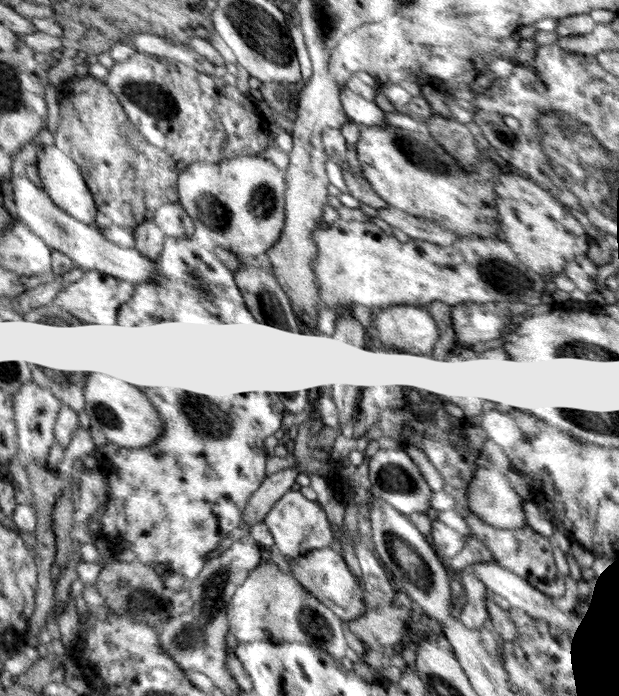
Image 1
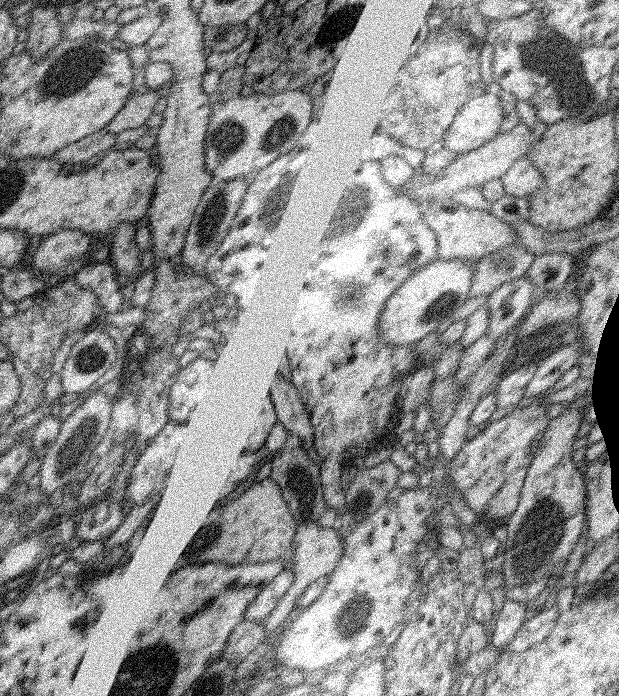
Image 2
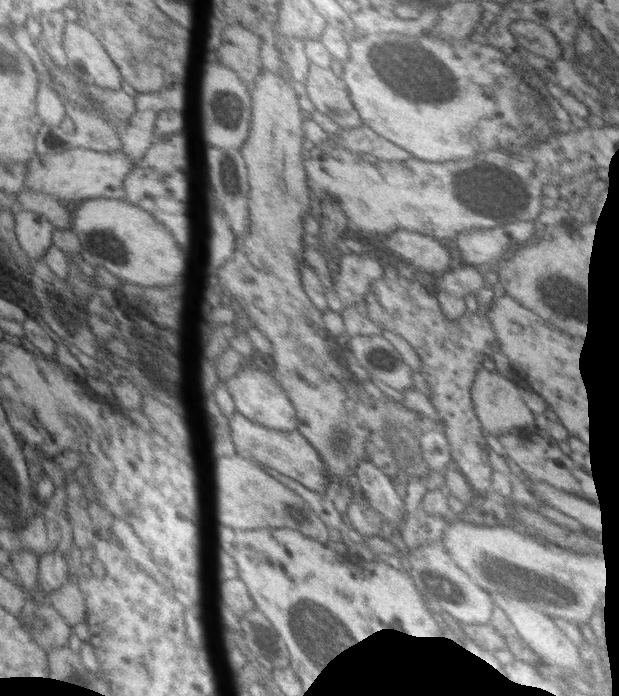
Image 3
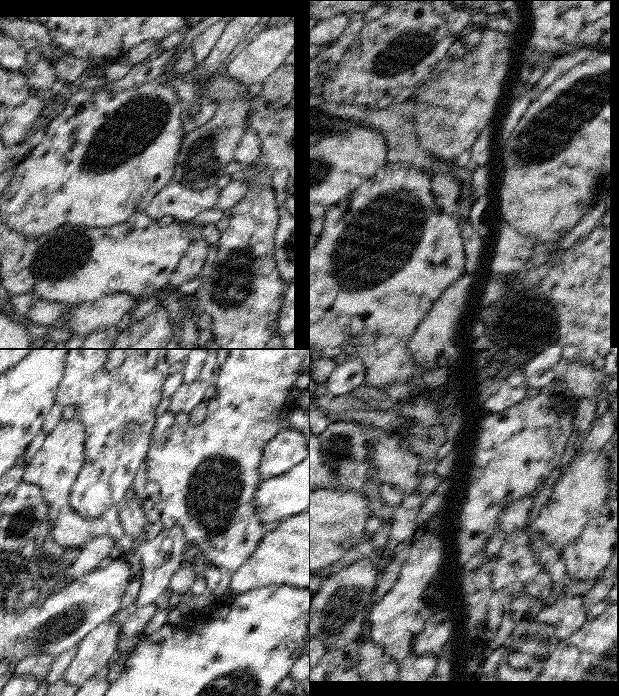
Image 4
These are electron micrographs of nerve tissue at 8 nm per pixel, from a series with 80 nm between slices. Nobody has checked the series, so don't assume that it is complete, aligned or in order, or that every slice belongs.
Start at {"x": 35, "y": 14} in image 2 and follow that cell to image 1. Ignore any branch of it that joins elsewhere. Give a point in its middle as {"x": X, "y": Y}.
{"x": 453, "y": 136}

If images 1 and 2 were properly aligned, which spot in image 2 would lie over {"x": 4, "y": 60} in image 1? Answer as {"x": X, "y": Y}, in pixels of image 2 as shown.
{"x": 539, "y": 30}

